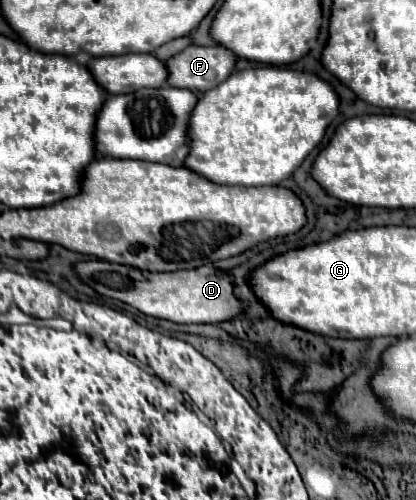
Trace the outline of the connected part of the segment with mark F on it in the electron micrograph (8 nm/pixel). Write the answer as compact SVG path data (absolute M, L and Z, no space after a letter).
M190 44L174 58L166 60L168 84L194 92L206 92L224 82L236 66L236 56L228 48Z

